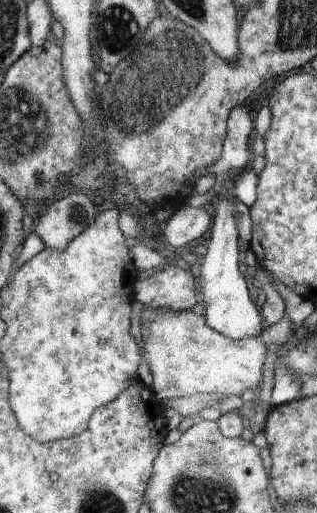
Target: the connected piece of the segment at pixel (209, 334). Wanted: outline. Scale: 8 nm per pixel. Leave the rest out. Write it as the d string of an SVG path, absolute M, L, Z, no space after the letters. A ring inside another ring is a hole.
M144 304L140 320L144 342L142 363L149 367L153 377L150 388L160 401L164 398L189 397L189 395L199 394L241 397L243 393L254 391L262 384L267 349L257 332L253 332L249 337L230 337L210 328L206 324L205 317L193 311L163 311L163 309L145 307Z

